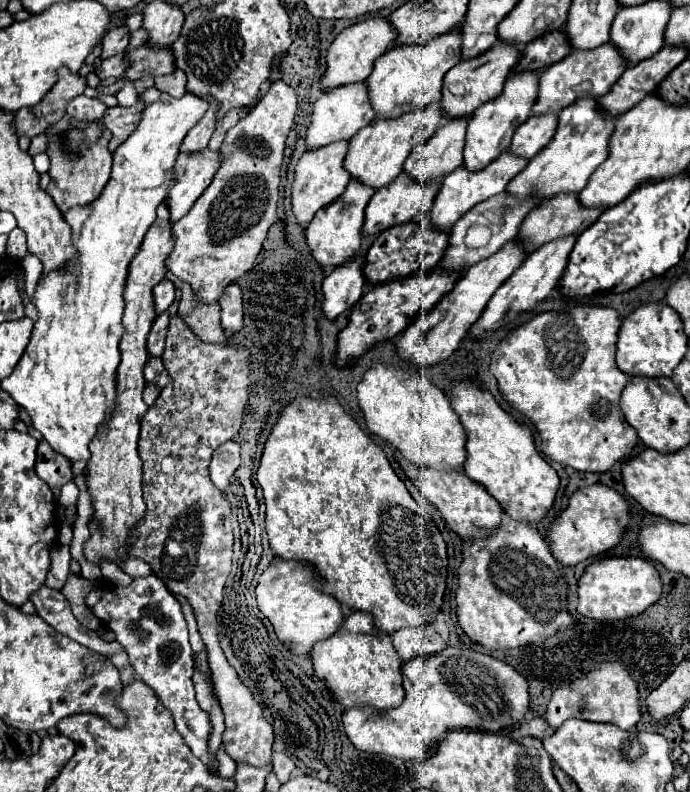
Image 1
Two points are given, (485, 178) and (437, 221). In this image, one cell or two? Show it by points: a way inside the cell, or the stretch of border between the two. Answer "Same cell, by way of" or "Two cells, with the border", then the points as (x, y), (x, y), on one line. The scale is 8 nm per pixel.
Same cell, by way of (465, 190), (455, 203)

